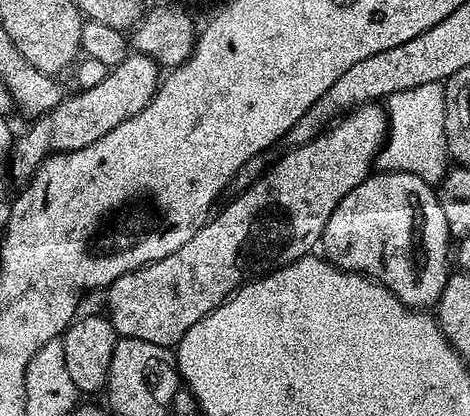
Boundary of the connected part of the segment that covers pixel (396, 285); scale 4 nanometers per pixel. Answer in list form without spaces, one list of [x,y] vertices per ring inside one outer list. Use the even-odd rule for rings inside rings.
[[[384,170],[383,172],[373,172],[369,174],[367,178],[362,180],[362,184],[358,184],[358,188],[354,188],[346,196],[342,196],[338,208],[334,208],[334,212],[330,212],[330,220],[326,220],[324,234],[320,237],[319,245],[321,247],[324,246],[324,250],[322,250],[323,257],[335,264],[339,270],[349,270],[355,274],[365,274],[367,278],[375,278],[376,281],[379,282],[381,286],[386,287],[403,306],[411,306],[414,310],[427,311],[429,308],[435,307],[437,303],[439,303],[442,292],[448,283],[450,273],[450,267],[448,267],[448,262],[450,266],[450,246],[448,250],[448,241],[450,241],[450,235],[448,225],[446,224],[446,212],[442,212],[442,204],[440,203],[437,191],[433,189],[429,183],[424,182],[413,174],[407,174],[401,170]]]

